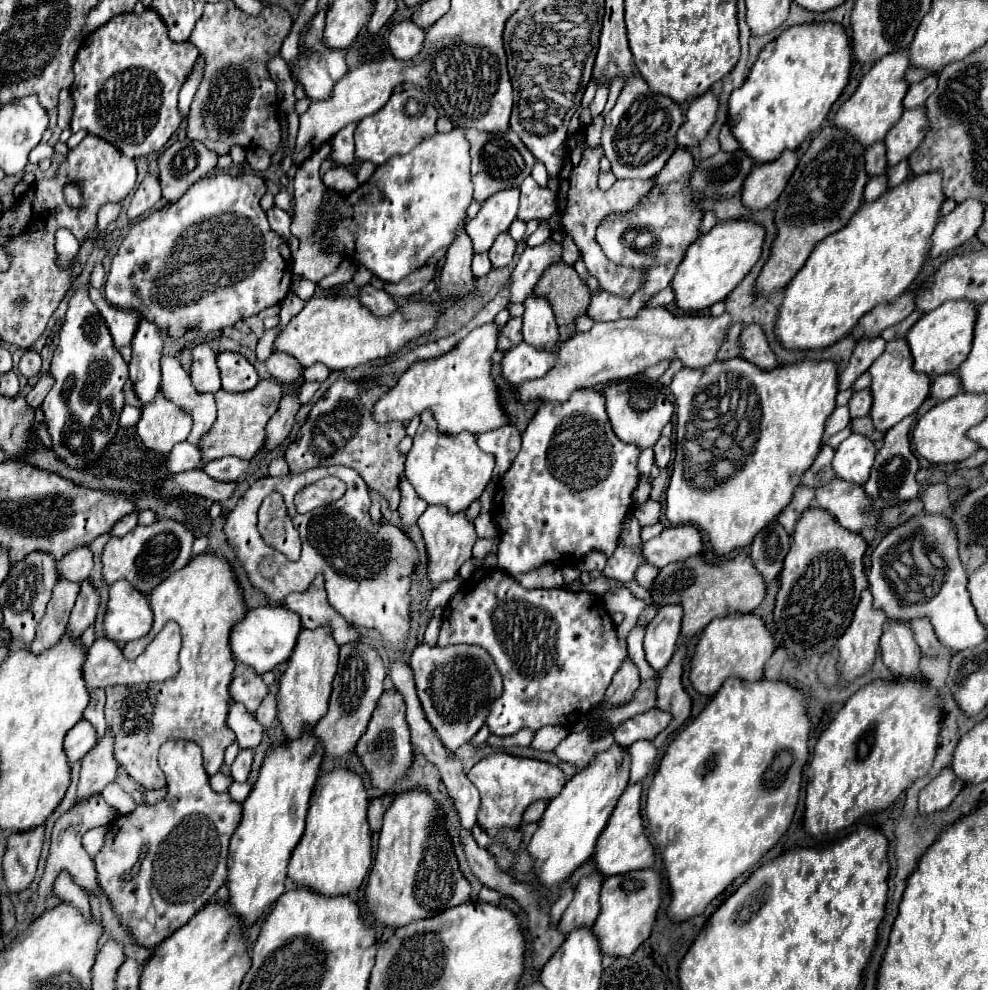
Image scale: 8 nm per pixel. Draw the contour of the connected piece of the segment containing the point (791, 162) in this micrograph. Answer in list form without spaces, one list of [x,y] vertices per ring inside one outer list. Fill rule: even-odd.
[[[783,151],[783,155],[775,159],[775,163],[763,163],[763,167],[759,167],[757,163],[743,183],[741,199],[745,207],[763,209],[771,205],[783,193],[787,181],[797,167],[797,161],[797,151]]]

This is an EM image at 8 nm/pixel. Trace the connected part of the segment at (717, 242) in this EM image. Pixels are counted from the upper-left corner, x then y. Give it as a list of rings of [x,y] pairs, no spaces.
[[[731,219],[731,223],[717,223],[711,231],[703,233],[685,251],[685,259],[671,281],[677,305],[685,311],[701,311],[725,299],[759,261],[763,243],[765,231],[759,227],[759,223],[751,223],[751,219]]]

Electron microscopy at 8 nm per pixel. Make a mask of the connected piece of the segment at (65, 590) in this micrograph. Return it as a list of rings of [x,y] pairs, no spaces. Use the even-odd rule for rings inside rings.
[[[59,579],[59,583],[53,587],[53,597],[47,605],[47,613],[41,619],[37,635],[29,647],[35,655],[47,651],[61,639],[63,631],[67,629],[67,615],[75,605],[79,587],[81,587],[79,583],[71,583],[67,579]]]

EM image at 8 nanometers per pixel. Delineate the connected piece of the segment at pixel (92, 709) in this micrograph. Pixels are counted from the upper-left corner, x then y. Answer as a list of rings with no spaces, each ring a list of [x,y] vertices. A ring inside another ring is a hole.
[[[99,689],[99,691],[89,691],[89,695],[91,695],[91,701],[89,701],[89,707],[85,711],[85,719],[97,729],[97,735],[101,737],[107,731],[107,723],[103,717],[105,693],[103,693],[103,689]]]

